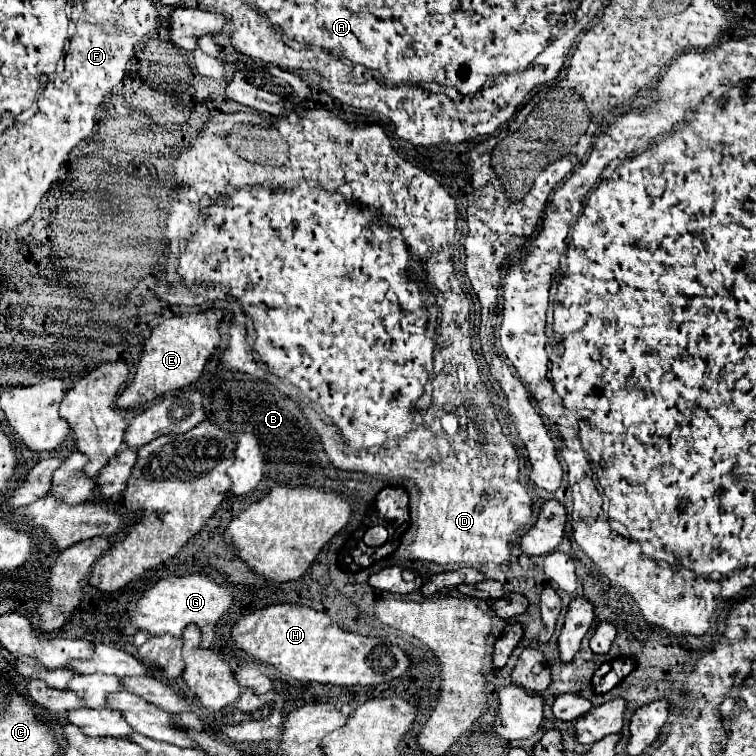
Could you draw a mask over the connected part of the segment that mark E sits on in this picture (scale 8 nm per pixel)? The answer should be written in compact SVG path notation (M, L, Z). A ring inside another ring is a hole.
M206 310L198 314L176 316L158 324L144 344L134 380L122 390L122 394L116 400L116 406L122 410L138 408L140 404L142 406L150 404L162 394L186 388L192 382L196 382L204 370L204 364L208 362L208 358L216 352L220 344L218 326L222 316L224 316L222 310Z

